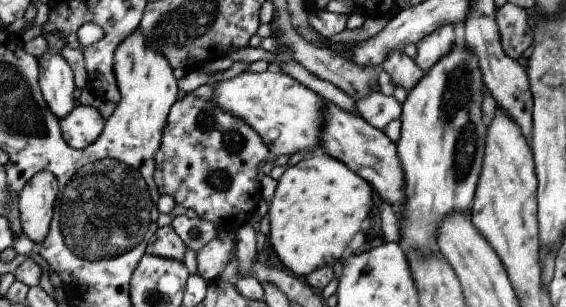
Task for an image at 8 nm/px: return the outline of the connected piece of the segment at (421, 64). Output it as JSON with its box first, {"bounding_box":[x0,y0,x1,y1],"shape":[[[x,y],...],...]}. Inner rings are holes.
{"bounding_box":[414,25,453,71],"shape":[[[442,25],[430,35],[423,36],[416,44],[414,64],[422,71],[427,71],[453,45],[453,25]]]}

